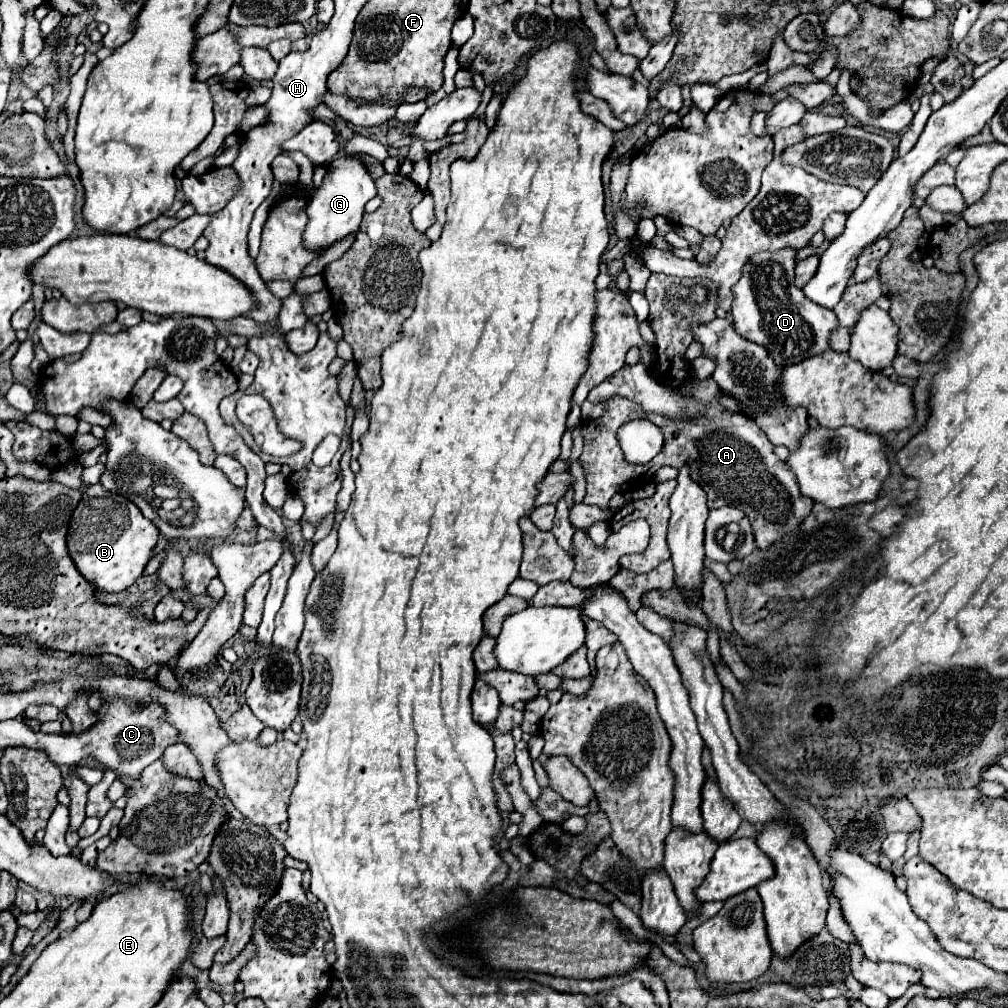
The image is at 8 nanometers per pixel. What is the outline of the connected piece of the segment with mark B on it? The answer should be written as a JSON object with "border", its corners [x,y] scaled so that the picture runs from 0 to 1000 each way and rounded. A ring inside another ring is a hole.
{"border":[[[95,479],[81,491],[81,497],[71,509],[65,541],[77,568],[81,568],[89,580],[105,588],[119,588],[141,570],[153,549],[157,531],[153,519],[147,517],[133,499]]]}

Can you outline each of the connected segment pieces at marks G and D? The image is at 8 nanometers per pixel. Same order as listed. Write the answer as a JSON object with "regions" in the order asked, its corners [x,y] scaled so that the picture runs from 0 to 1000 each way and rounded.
{"regions":[[[[331,158],[325,168],[317,188],[306,199],[306,223],[302,227],[302,245],[312,251],[321,251],[331,241],[351,233],[357,227],[357,219],[361,213],[361,203],[373,193],[371,178],[367,176],[365,168],[355,158]]],[[[774,247],[772,251],[752,251],[744,255],[732,283],[726,285],[726,316],[730,328],[742,338],[758,342],[776,364],[823,346],[821,334],[831,322],[825,307],[806,301],[798,289],[788,283],[790,251],[790,247]]]]}

